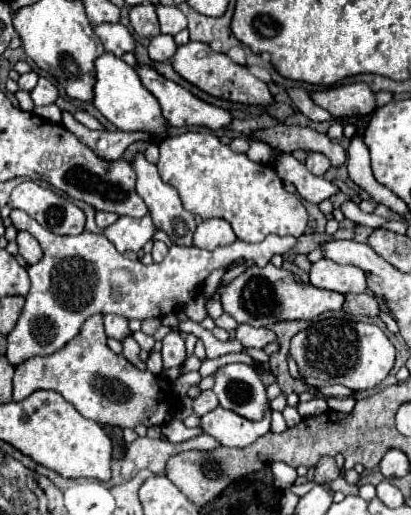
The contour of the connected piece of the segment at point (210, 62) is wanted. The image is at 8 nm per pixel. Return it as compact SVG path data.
M188 42L180 46L172 58L172 66L184 80L192 82L194 86L208 92L210 96L224 98L230 102L240 102L240 104L270 104L272 102L272 94L268 92L268 86L262 80L252 76L246 66L232 62L222 52L214 52L204 42Z

